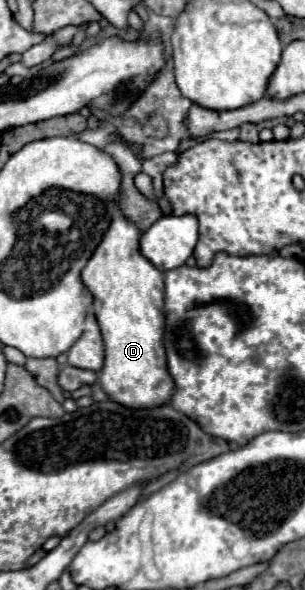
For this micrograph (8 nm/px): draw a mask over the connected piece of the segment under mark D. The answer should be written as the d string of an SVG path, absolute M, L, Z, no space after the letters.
M119 212L81 272L83 286L93 294L93 310L105 342L105 366L99 372L99 384L111 400L127 408L159 406L169 402L173 394L163 350L165 274L141 254L139 240L137 224Z

